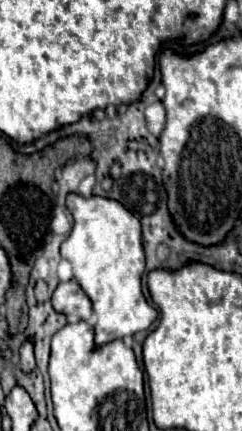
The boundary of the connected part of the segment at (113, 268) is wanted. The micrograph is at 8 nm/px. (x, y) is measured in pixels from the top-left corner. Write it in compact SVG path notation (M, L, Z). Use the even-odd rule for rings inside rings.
M67 194L67 208L73 214L73 230L69 238L61 244L61 258L65 258L73 266L73 276L85 290L85 294L93 302L93 310L97 314L95 324L95 344L101 346L115 338L131 336L139 330L145 330L157 318L157 310L145 300L141 290L141 274L145 272L145 254L141 246L141 224L139 220L119 204L119 200L103 198L103 196L81 196L81 194Z

